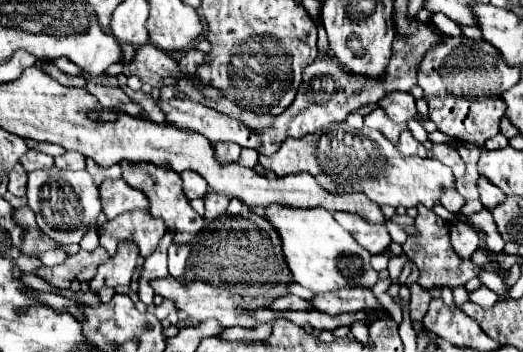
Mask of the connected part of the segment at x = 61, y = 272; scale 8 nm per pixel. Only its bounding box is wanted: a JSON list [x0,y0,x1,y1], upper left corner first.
[35,246,110,288]

